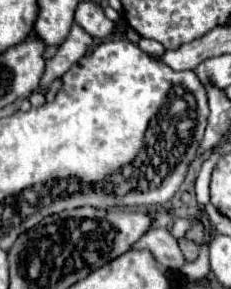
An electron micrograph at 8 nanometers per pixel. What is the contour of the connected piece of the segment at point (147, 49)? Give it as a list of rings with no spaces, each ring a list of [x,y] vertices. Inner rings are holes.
[[[141,38],[137,46],[139,46],[139,48],[147,54],[147,56],[151,56],[151,58],[157,58],[157,54],[165,54],[163,44],[159,44],[157,40],[147,40],[147,38]]]

